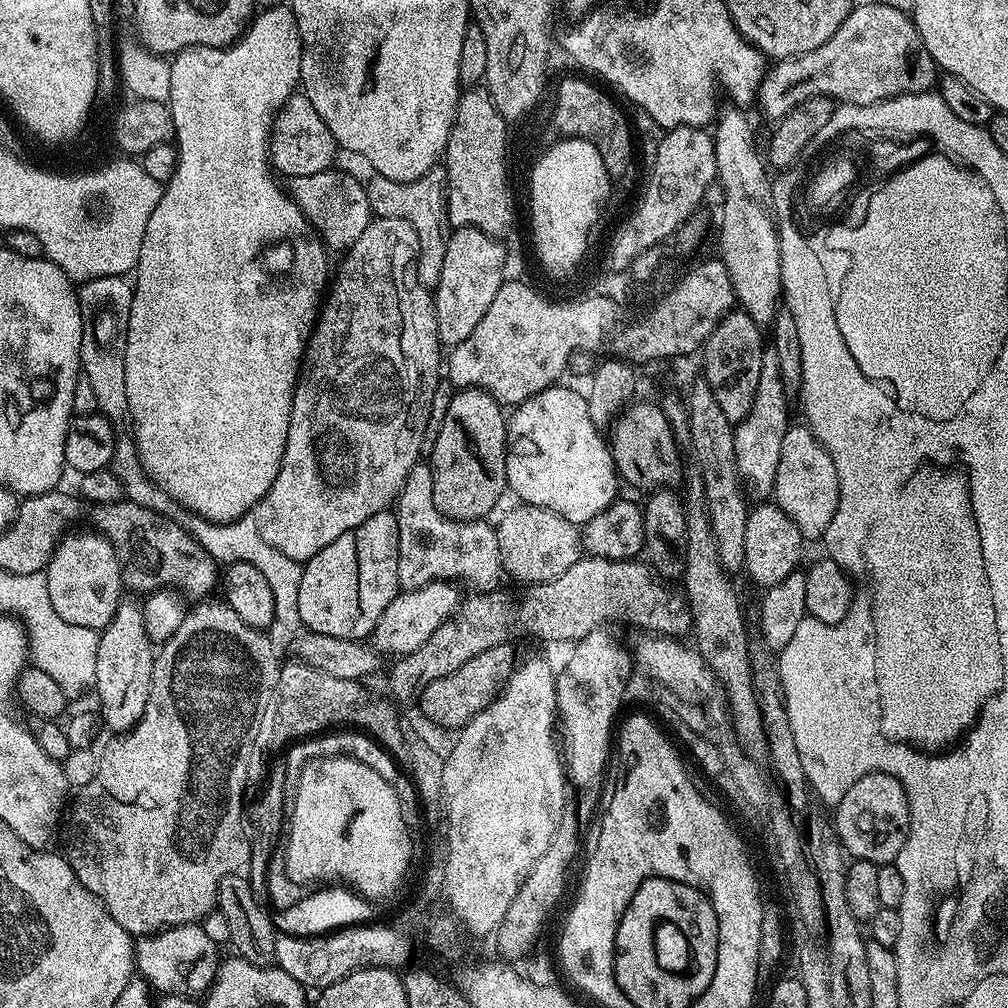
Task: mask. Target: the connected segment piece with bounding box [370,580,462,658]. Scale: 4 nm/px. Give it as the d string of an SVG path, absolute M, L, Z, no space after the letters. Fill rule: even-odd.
M434 580L426 586L409 588L397 592L396 597L382 610L382 618L378 618L376 628L373 629L370 643L377 652L387 654L392 658L399 658L418 650L430 634L456 613L456 607L461 602L462 592L451 580Z

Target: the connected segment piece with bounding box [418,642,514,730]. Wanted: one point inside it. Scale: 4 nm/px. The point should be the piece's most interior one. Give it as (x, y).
(451, 701)

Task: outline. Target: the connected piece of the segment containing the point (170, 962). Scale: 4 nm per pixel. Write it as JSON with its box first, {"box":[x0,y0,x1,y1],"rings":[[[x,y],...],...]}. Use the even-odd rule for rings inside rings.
{"box":[135,923,222,997],"rings":[[[199,923],[163,928],[151,936],[141,936],[135,941],[135,971],[139,979],[148,983],[149,989],[160,994],[199,997],[207,993],[216,981],[216,971],[222,959],[218,945],[210,942],[206,930]],[[200,992],[200,993],[199,993]]]}

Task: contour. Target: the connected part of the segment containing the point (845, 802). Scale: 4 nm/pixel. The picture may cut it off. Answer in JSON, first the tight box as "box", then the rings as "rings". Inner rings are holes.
{"box":[834,772,912,865],"rings":[[[867,772],[843,789],[834,811],[836,837],[849,857],[879,865],[893,863],[898,858],[912,822],[906,790],[898,778],[888,772]]]}

